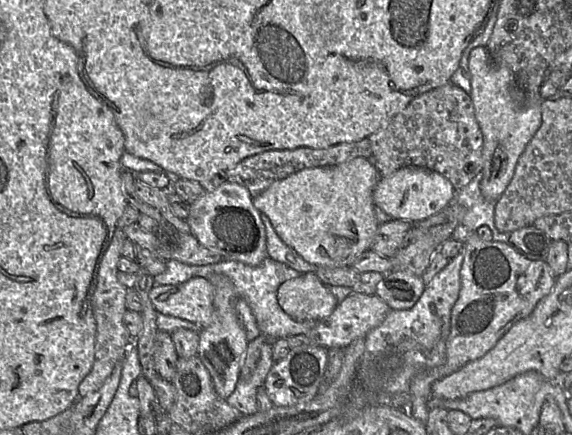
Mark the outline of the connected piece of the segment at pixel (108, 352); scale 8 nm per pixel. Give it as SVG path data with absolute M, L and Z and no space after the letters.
M116 228L112 241L100 263L97 283L92 294L92 314L96 324L95 359L92 369L79 385L79 397L84 397L98 390L103 385L112 373L115 365L124 361L129 344L132 343L132 340L135 340L123 322L123 316L127 310L126 290L128 288L117 279L118 261L122 256L121 251L126 239L127 237L123 230Z

